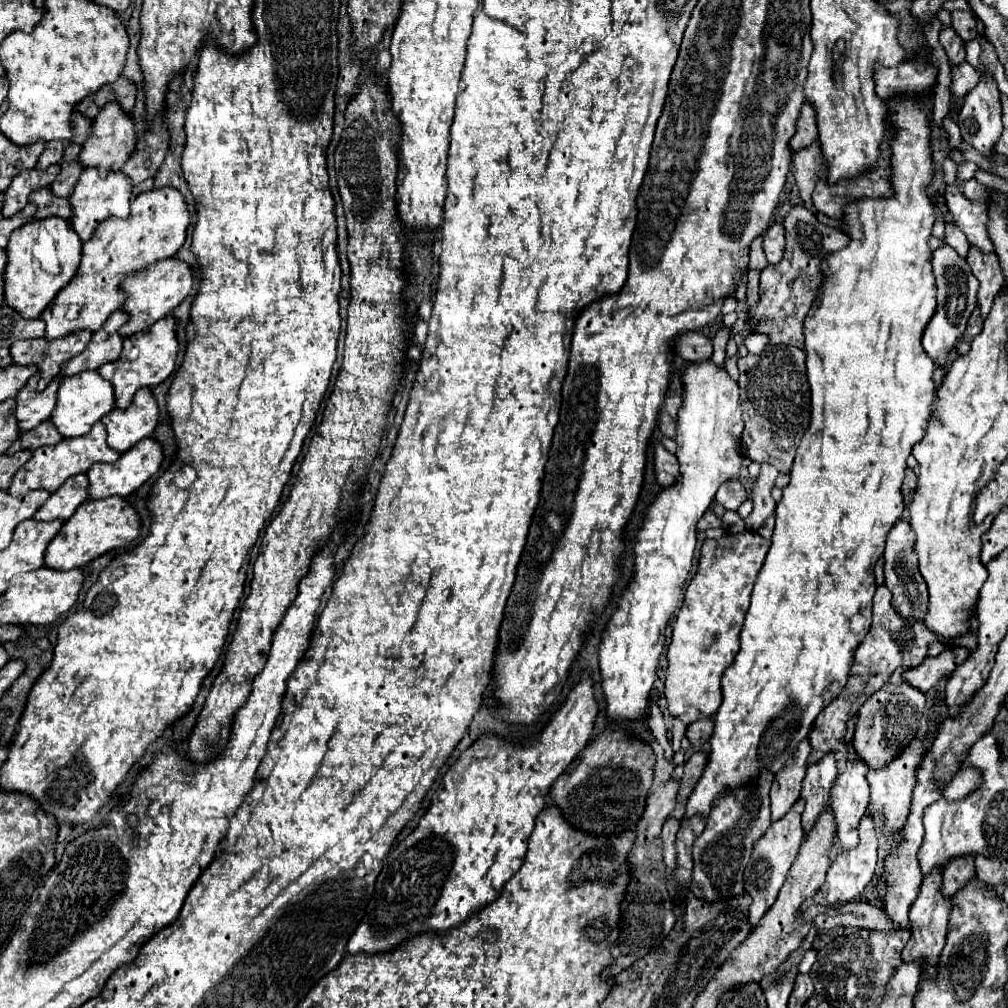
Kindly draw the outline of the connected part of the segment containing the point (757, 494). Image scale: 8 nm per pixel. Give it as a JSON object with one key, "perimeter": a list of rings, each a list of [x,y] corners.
{"perimeter":[[[762,463],[760,469],[760,475],[756,477],[754,485],[752,485],[752,501],[754,501],[754,509],[752,513],[744,519],[746,527],[756,531],[776,509],[776,501],[772,499],[770,491],[774,487],[774,479],[778,477],[778,471],[776,467],[768,465],[768,463]]]}

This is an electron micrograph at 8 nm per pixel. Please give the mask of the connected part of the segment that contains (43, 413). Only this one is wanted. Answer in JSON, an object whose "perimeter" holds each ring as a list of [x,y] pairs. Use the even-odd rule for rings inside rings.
{"perimeter":[[[38,373],[30,377],[30,381],[18,391],[16,395],[16,421],[18,421],[18,429],[20,433],[30,431],[32,427],[40,425],[42,421],[46,421],[56,405],[56,391],[60,387],[62,375],[58,375],[42,393],[36,391],[36,383],[38,383]]]}

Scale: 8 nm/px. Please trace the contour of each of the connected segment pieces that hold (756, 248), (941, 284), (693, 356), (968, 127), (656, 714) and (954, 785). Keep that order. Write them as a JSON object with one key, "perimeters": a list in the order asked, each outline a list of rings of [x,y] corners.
{"perimeters":[[[[758,237],[750,249],[750,269],[764,269],[766,265],[768,265],[768,261],[766,261],[766,255],[762,249],[762,237]]],[[[944,245],[944,247],[940,247],[940,249],[934,251],[932,265],[934,265],[936,287],[938,287],[938,311],[932,317],[932,323],[928,323],[928,327],[924,331],[922,345],[924,345],[928,357],[932,359],[932,363],[936,367],[946,367],[950,363],[948,361],[950,351],[956,347],[956,341],[966,331],[968,317],[976,309],[976,293],[978,293],[978,285],[980,283],[972,275],[966,259],[960,257],[950,245]]],[[[686,331],[674,339],[674,353],[686,361],[704,361],[712,355],[712,343],[696,331]]],[[[988,71],[980,73],[978,85],[964,97],[958,115],[962,139],[982,155],[990,157],[996,141],[1002,135],[1002,105],[1000,89]]],[[[651,696],[649,697],[649,708],[649,715],[651,716],[649,720],[649,727],[652,735],[663,746],[665,749],[664,756],[670,761],[674,755],[674,751],[672,750],[671,744],[668,741],[668,730],[662,717],[663,715]]],[[[960,769],[942,791],[942,797],[956,801],[956,799],[962,799],[962,795],[968,795],[970,791],[974,791],[978,785],[980,785],[978,769]]]]}

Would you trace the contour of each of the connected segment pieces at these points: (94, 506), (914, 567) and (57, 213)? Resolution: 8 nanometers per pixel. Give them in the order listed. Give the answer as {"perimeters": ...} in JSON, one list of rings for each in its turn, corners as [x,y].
{"perimeters":[[[[108,497],[100,501],[84,501],[76,513],[64,521],[64,527],[56,533],[44,553],[44,567],[52,569],[76,569],[84,567],[102,553],[128,545],[140,533],[140,517],[136,509],[120,497]]],[[[900,519],[888,533],[886,549],[884,549],[884,575],[886,575],[886,587],[892,591],[892,605],[900,611],[902,617],[914,617],[924,619],[928,613],[928,589],[924,583],[924,577],[918,571],[918,557],[914,553],[914,535],[908,521]]],[[[48,187],[34,191],[28,201],[36,205],[36,213],[34,213],[32,219],[62,217],[62,219],[68,221],[72,217],[72,209],[68,207],[68,199],[60,199],[56,195],[52,195],[52,191]]]]}

